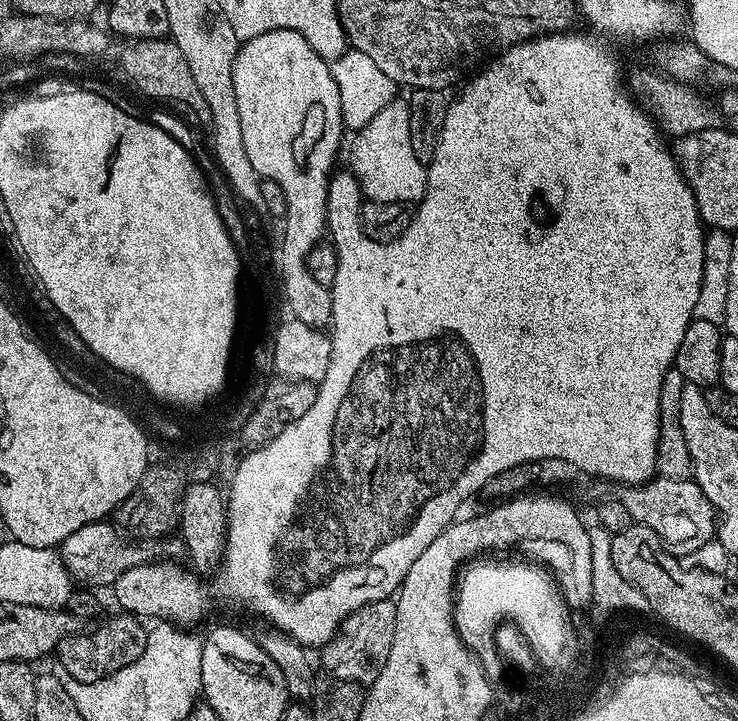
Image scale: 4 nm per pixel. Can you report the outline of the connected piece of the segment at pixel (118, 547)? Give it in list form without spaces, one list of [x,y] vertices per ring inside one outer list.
[[[112,522],[87,524],[74,530],[74,534],[70,534],[70,538],[66,538],[58,546],[60,558],[71,579],[77,585],[87,586],[92,590],[101,590],[100,588],[106,587],[107,584],[108,587],[115,585],[116,579],[126,574],[126,570],[153,559],[152,552],[148,549],[151,547],[147,543],[136,543],[131,539],[128,539],[129,541],[120,540],[120,536],[122,537],[121,529]]]

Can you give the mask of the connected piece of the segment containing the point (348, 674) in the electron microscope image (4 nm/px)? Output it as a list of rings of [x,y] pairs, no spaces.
[[[389,598],[370,602],[358,610],[351,612],[340,624],[339,630],[328,639],[319,653],[324,663],[323,671],[327,675],[367,686],[382,674],[382,666],[386,666],[386,658],[390,658],[390,645],[394,642],[396,629],[396,602]]]

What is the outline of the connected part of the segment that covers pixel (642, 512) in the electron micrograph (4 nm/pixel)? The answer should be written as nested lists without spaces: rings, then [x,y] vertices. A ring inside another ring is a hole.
[[[657,475],[646,484],[634,484],[623,489],[618,499],[630,510],[630,518],[637,524],[644,524],[664,544],[664,549],[674,557],[692,556],[699,548],[713,543],[716,535],[716,512],[706,494],[689,478],[666,478]]]

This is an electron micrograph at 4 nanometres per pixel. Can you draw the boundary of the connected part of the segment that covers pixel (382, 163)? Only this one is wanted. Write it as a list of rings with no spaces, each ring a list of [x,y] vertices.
[[[407,99],[392,100],[370,122],[355,133],[350,171],[360,183],[363,199],[368,202],[394,202],[415,205],[428,188],[428,169],[410,146],[410,110]]]

